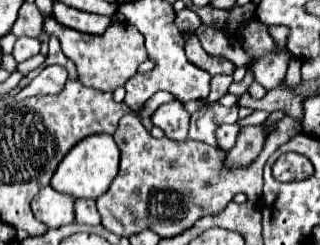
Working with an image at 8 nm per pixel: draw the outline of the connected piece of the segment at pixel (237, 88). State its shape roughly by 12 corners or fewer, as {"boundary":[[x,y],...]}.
{"boundary":[[248,65],[246,75],[242,82],[233,82],[228,89],[240,97],[248,91],[254,81],[250,70]]}

